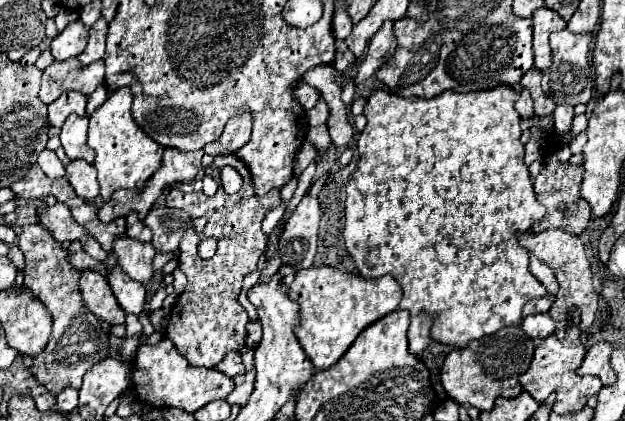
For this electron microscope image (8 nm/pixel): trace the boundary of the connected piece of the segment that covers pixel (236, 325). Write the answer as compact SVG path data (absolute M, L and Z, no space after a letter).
M214 156L214 162L206 168L206 174L220 180L220 170L224 166L232 166L234 170L238 170L244 180L242 188L236 194L226 194L220 186L212 198L204 196L204 192L182 192L180 188L172 188L166 196L166 206L184 210L190 220L204 216L208 220L204 236L212 236L218 240L218 250L214 258L202 260L198 256L198 242L202 236L196 234L194 228L188 228L184 232L180 242L178 266L188 276L188 284L172 308L166 328L166 336L174 342L176 350L188 360L188 364L204 368L214 368L226 352L238 352L240 348L244 348L249 317L238 302L242 280L246 274L258 268L258 258L268 244L268 238L260 228L264 216L270 210L278 208L282 202L278 188L266 196L254 196L250 172L246 164L242 164L236 156Z

